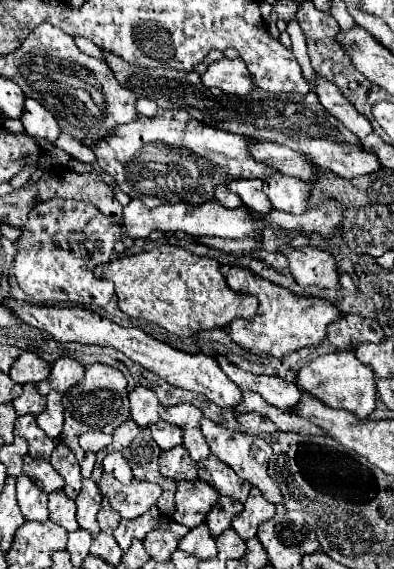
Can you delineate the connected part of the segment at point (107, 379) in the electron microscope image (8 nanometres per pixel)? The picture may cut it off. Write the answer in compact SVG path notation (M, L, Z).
M94 363L90 367L86 367L84 371L84 379L74 385L74 389L68 389L62 397L62 405L64 405L64 429L62 429L62 437L66 439L66 445L70 445L70 449L74 449L76 459L82 467L82 477L90 477L92 469L94 469L94 453L86 453L80 449L78 445L78 437L84 431L104 431L104 433L112 433L118 425L122 425L126 419L130 419L130 409L128 409L128 383L126 377L110 367L110 365L102 365L102 363Z

